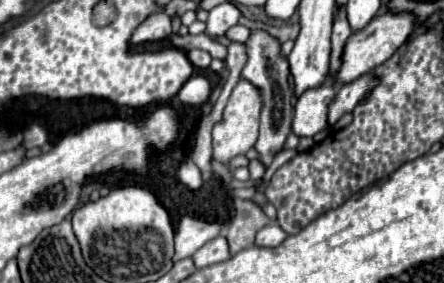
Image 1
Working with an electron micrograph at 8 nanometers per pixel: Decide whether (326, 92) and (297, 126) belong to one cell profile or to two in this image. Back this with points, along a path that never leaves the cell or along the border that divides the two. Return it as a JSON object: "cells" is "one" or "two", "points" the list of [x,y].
{"cells":"one","points":[[304,105]]}

